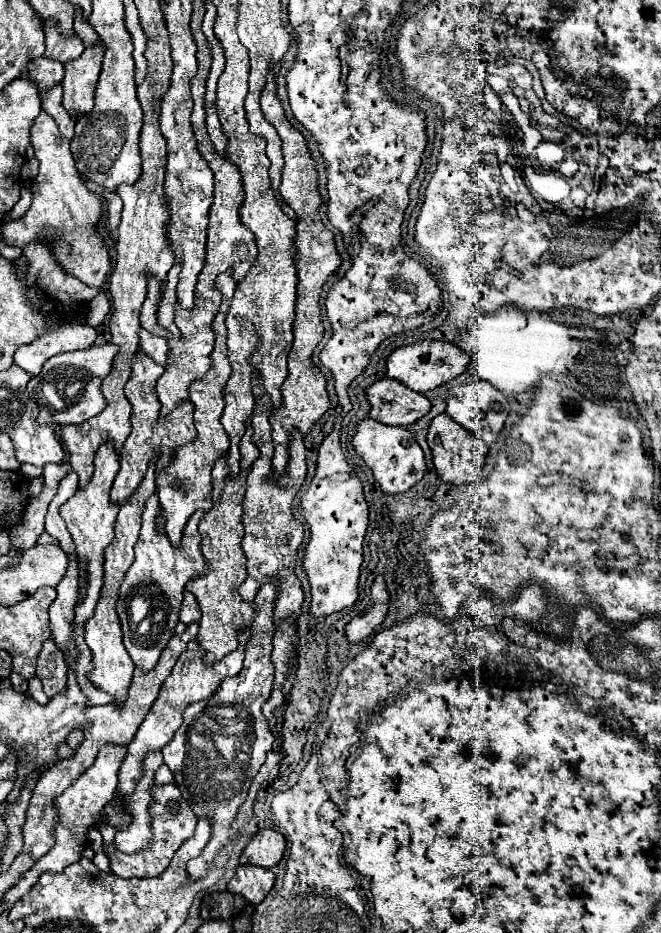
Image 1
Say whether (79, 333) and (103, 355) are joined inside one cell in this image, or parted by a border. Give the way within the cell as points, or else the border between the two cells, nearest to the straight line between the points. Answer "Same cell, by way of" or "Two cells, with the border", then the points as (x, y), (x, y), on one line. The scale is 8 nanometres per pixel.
Two cells, with the border (33, 376), (41, 372), (43, 364), (49, 358), (68, 351), (84, 350), (94, 345)

